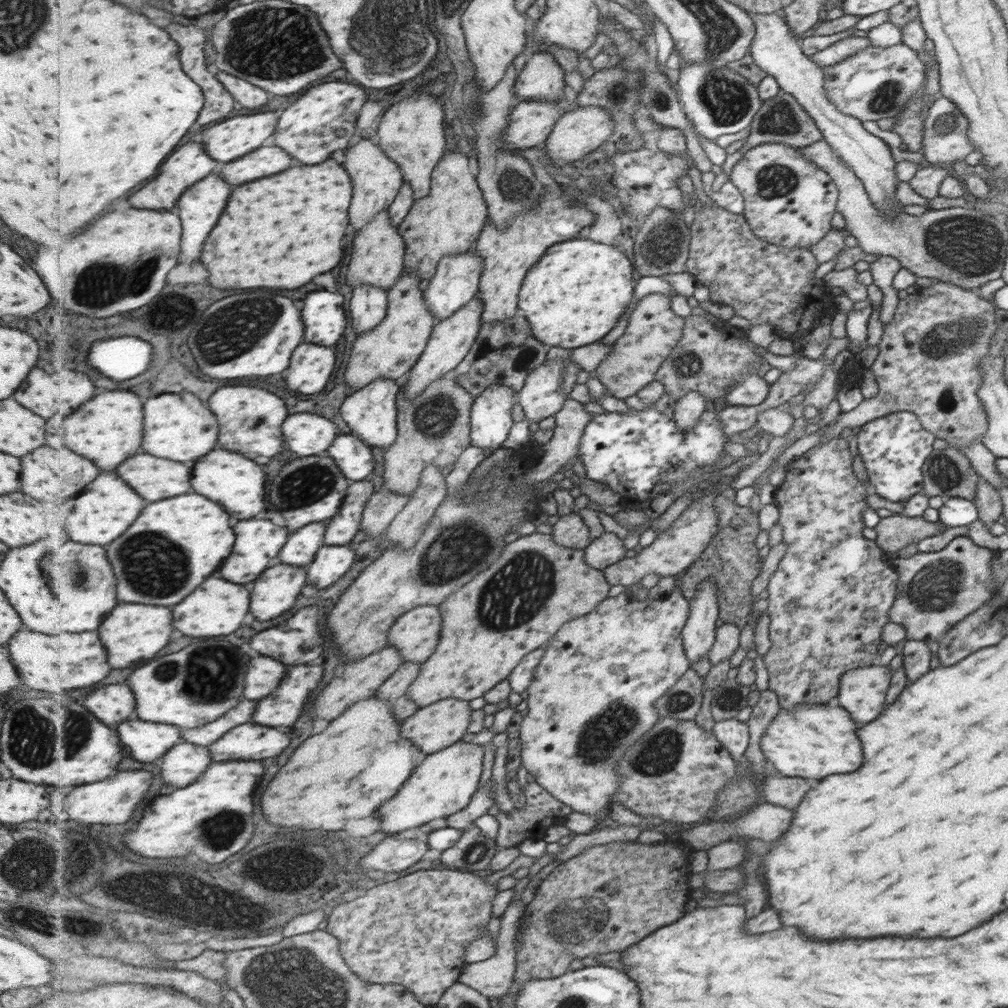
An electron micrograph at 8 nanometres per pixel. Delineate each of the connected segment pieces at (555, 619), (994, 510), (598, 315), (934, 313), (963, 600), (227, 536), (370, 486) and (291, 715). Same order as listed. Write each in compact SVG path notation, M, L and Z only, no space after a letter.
M537 532L518 537L505 547L503 556L493 566L475 576L473 582L463 586L463 590L451 594L447 602L442 602L441 641L430 660L422 664L419 676L407 691L409 700L420 709L447 698L465 701L484 698L489 690L506 681L530 652L547 646L566 622L597 609L609 596L611 585L604 571L586 561L586 549L570 549L560 545L553 534Z
M979 477L975 485L974 505L978 507L979 520L989 530L991 525L1000 521L1002 516L1002 499L995 486L987 482L987 478Z
M569 240L555 244L551 250L547 250L547 258L543 258L539 266L531 268L531 274L527 274L527 282L523 284L519 308L529 318L537 340L549 347L579 349L601 341L617 326L619 318L626 314L625 310L629 309L635 296L633 276L633 264L621 250L593 240Z
M933 282L928 287L924 286L921 289L916 288L910 291L911 295L907 295L905 298L898 300L893 318L883 329L880 338L881 341L878 344L879 352L877 352L877 358L875 358L874 362L868 368L873 373L875 382L877 383L878 391L875 393L875 396L861 401L852 411L841 413L835 423L829 424L826 433L820 437L816 445L821 445L826 440L837 437L841 430L845 430L845 428L856 430L857 428L861 428L862 425L865 425L866 422L873 421L889 413L898 413L899 411L911 411L913 414L916 414L924 428L933 432L935 438L945 440L948 446L953 448L955 446L962 447L968 445L970 442L975 442L976 440L982 440L983 434L986 432L988 419L986 418L985 407L982 406L982 401L977 394L978 386L982 384L981 370L978 370L978 366L981 365L983 358L991 355L991 346L995 346L995 334L999 334L1000 326L1003 326L1003 314L999 314L995 302L991 300L991 297L986 298L986 295L982 295L979 288L963 289L950 283Z
M956 536L947 545L934 552L916 552L907 558L896 557L892 560L895 570L898 570L901 595L895 598L890 610L890 622L901 624L905 630L906 640L918 640L932 642L940 638L953 625L962 618L969 616L985 600L989 600L989 568L987 560L991 558L991 552L987 548L975 546L966 536Z
M201 494L153 502L131 530L109 546L109 558L119 578L119 600L175 606L223 566L233 552L233 544L231 518L217 502Z
M370 480L352 483L343 502L343 510L339 510L339 513L327 522L327 545L345 546L354 540L356 534L362 530L366 504L375 492L375 484Z
M291 666L283 686L263 700L253 720L263 726L293 726L323 680L323 666Z

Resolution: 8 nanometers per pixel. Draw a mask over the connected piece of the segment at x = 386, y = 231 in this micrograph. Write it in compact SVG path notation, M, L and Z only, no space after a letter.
M383 210L381 214L369 225L365 226L357 238L355 238L355 260L351 256L349 264L349 288L355 285L371 285L389 290L397 284L405 272L406 265L406 240L399 233L398 227L391 221L388 210Z

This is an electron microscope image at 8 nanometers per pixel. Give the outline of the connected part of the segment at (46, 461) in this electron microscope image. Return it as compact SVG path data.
M39 446L37 450L33 450L21 458L19 490L39 502L69 500L71 496L79 494L87 484L91 484L97 476L99 476L99 468L91 460L75 454L73 450L69 450L69 448L51 450L49 446Z

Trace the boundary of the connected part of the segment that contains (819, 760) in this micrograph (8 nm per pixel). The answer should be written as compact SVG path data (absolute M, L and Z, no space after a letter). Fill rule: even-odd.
M835 704L795 705L781 709L765 727L759 750L782 776L821 780L829 774L847 774L861 766L861 746L849 712Z

